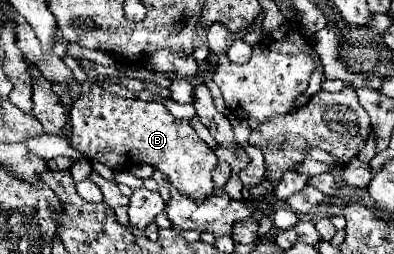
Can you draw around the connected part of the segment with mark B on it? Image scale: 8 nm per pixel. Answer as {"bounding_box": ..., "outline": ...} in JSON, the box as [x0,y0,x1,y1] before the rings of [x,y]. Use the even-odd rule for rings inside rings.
{"bounding_box":[70,84,218,202],"outline":[[[92,84],[88,92],[78,96],[70,110],[70,144],[88,160],[98,160],[112,170],[130,166],[130,162],[146,162],[164,172],[183,194],[190,194],[192,184],[201,184],[200,194],[192,196],[196,202],[205,200],[214,187],[212,171],[218,163],[215,151],[200,142],[188,120],[172,116],[168,108],[156,100],[120,98]]]}

